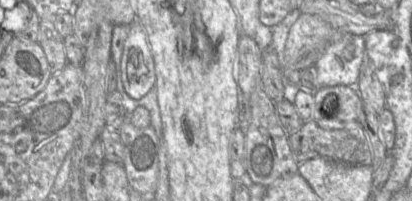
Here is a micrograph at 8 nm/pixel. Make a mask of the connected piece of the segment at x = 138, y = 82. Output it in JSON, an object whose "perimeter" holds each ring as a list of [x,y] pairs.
{"perimeter":[[[137,20],[130,25],[124,42],[120,70],[124,89],[133,99],[141,99],[155,86],[152,53],[146,32]]]}

